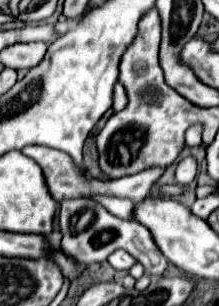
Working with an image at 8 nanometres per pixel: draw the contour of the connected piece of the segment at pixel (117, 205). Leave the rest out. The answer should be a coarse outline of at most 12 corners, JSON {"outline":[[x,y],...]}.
{"outline":[[94,198],[120,218],[134,218],[134,206],[124,198]]}

